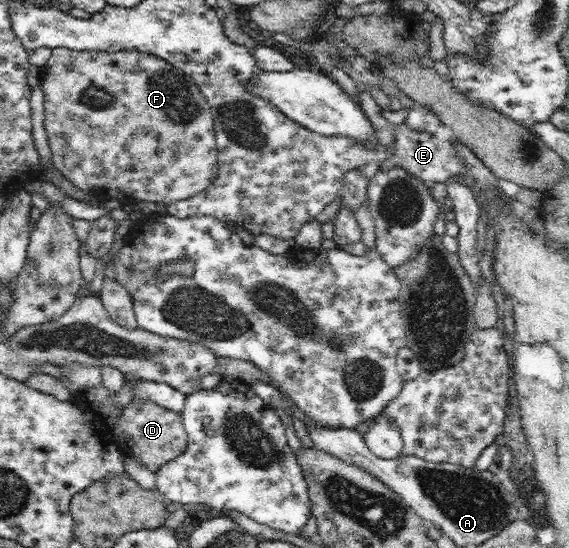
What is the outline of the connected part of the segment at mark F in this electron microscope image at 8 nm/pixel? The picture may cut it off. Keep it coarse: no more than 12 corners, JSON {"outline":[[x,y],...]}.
{"outline":[[51,49],[53,165],[161,207],[218,177],[210,104],[156,55]]}

